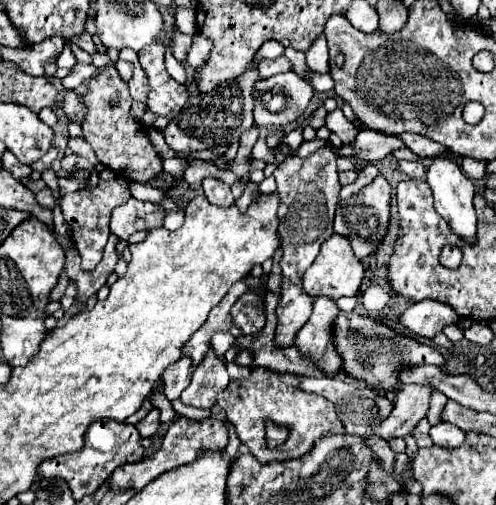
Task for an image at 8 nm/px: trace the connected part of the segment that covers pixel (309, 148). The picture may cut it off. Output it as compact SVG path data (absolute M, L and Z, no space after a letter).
M315 137L313 141L303 141L303 145L299 147L299 151L297 151L297 153L293 153L293 151L289 151L287 147L281 147L281 145L279 145L279 149L281 149L281 151L285 151L287 155L299 155L299 157L307 157L309 153L317 151L321 145L331 145L331 143L329 143L329 141L323 141L323 139L319 139L319 137Z

